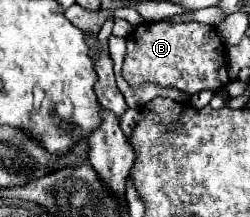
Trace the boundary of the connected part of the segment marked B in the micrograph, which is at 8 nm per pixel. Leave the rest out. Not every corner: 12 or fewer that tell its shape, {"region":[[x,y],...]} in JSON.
{"region":[[141,23],[123,79],[195,95],[229,83],[215,27]]}

